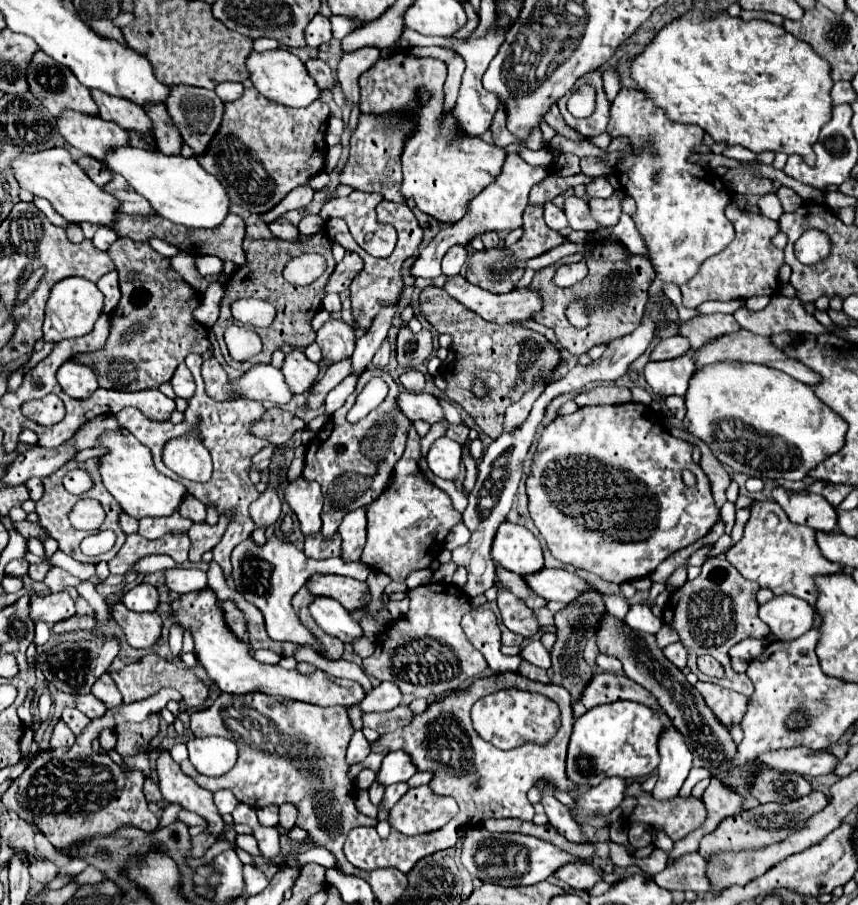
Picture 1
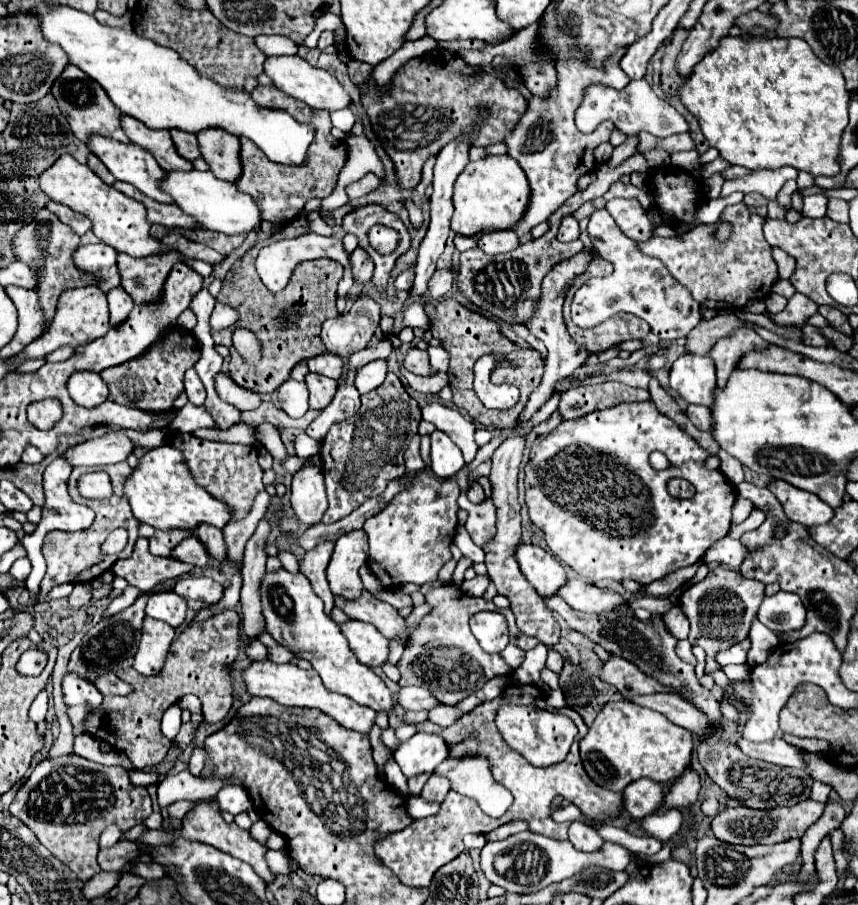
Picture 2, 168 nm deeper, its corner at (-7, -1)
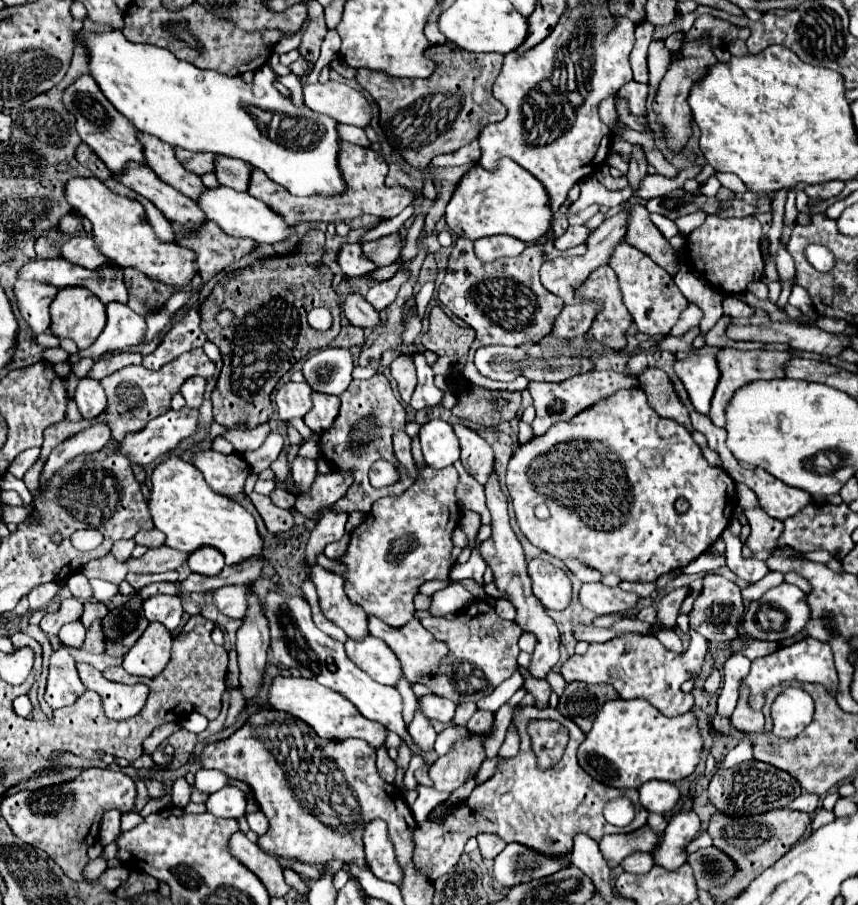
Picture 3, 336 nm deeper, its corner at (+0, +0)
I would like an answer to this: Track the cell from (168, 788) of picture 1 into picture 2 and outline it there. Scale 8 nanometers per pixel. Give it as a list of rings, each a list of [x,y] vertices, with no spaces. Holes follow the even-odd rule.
[[[202,798],[198,802],[192,804],[192,808],[186,812],[186,816],[182,818],[182,828],[175,832],[164,832],[161,830],[148,830],[141,835],[137,842],[148,844],[151,846],[157,846],[170,841],[175,841],[179,837],[183,837],[188,840],[198,840],[198,842],[204,842],[204,844],[210,844],[210,846],[216,846],[218,850],[226,852],[226,854],[232,854],[234,858],[250,864],[254,868],[254,872],[258,876],[262,876],[266,882],[272,882],[274,880],[274,874],[268,870],[266,866],[266,860],[264,860],[264,852],[266,852],[266,846],[256,842],[254,838],[250,838],[248,830],[242,830],[238,828],[234,822],[228,824],[224,822],[222,814],[220,814],[220,806],[216,804],[216,798]]]

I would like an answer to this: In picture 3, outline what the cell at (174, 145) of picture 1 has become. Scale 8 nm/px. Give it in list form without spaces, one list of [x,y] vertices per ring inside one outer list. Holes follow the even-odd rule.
[[[175,147],[175,155],[187,171],[193,171],[199,177],[215,171],[215,157],[209,153],[191,153],[191,151],[185,151],[181,147]]]

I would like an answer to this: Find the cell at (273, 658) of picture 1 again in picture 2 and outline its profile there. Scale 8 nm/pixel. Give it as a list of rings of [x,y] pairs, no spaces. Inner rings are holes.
[[[254,640],[254,642],[248,644],[248,646],[244,646],[244,650],[246,650],[246,654],[248,654],[252,660],[266,660],[266,658],[268,658],[268,648],[266,648],[262,642],[258,642],[258,640]]]

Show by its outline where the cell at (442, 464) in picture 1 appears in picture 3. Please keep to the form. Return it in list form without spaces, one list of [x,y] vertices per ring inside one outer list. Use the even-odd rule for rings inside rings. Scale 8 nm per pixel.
[[[431,419],[419,429],[421,451],[427,465],[443,469],[459,459],[459,439],[453,427],[443,419]]]

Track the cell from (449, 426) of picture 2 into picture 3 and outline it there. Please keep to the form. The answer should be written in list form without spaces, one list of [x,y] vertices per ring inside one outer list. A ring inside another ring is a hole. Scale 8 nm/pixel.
[[[455,423],[453,425],[459,441],[461,441],[461,461],[469,475],[473,475],[481,485],[489,481],[493,473],[493,449],[489,443],[475,431]]]

